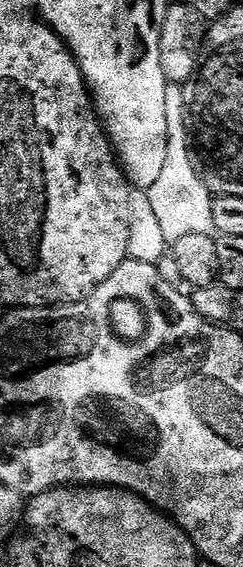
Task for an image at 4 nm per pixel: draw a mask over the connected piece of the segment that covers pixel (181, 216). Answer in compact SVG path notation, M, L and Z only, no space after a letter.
M168 85L165 92L165 116L167 117L167 151L165 152L165 169L157 179L157 184L146 191L153 204L153 212L161 228L165 232L165 240L173 244L181 240L181 236L197 236L211 234L214 231L213 195L206 184L199 179L195 171L195 160L192 147L188 142L187 113L185 112L185 96L183 86Z

